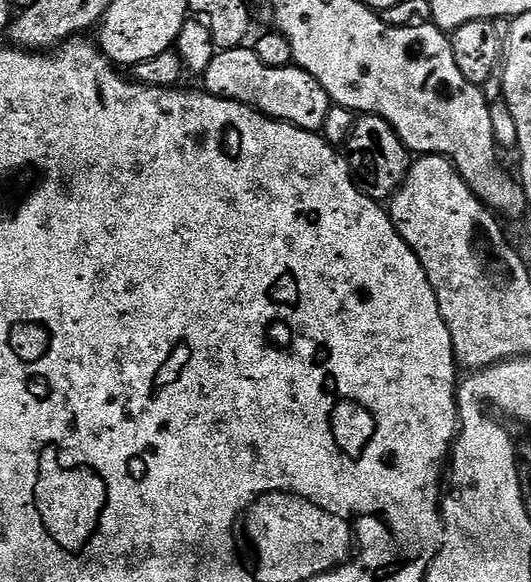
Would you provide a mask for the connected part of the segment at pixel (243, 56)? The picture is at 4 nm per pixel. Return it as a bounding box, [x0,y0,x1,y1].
[204,47,332,133]

